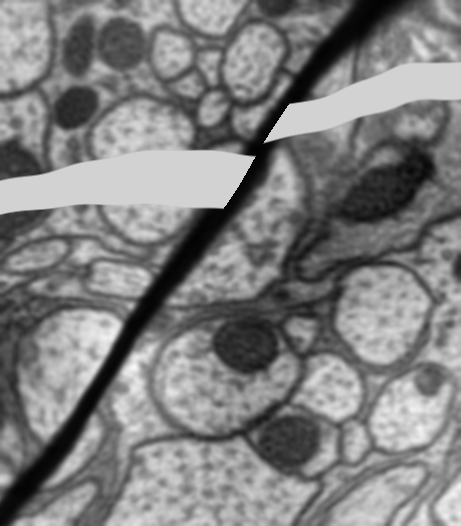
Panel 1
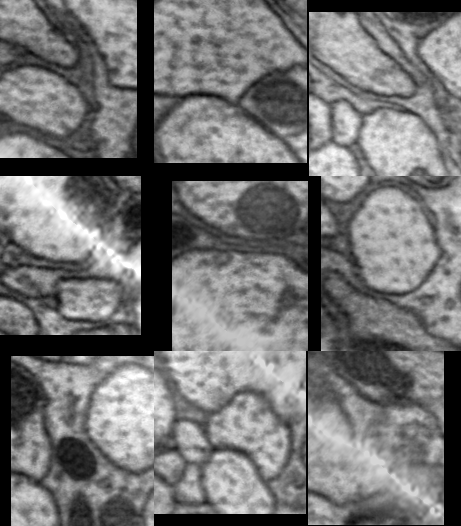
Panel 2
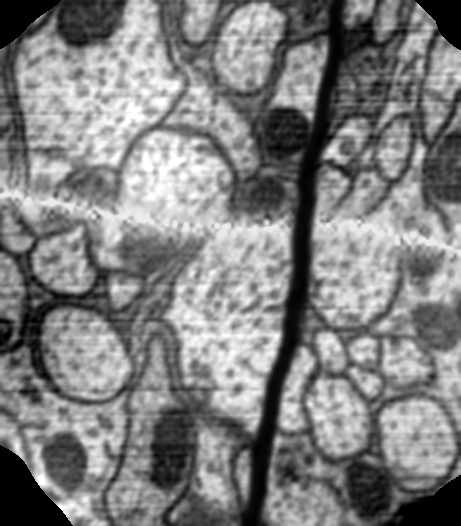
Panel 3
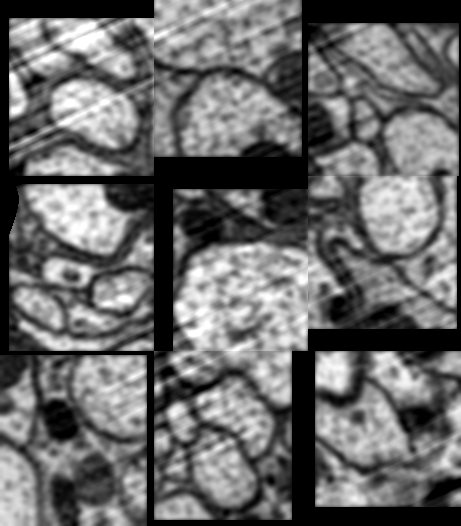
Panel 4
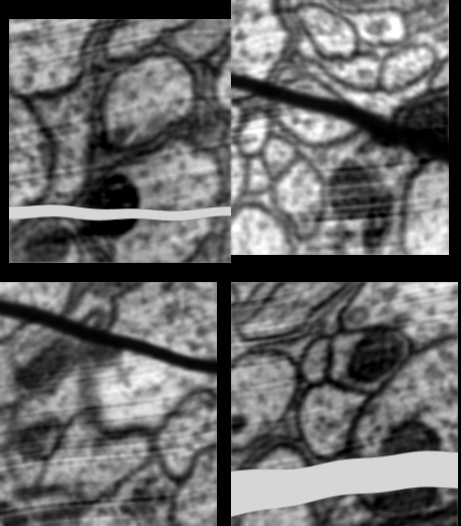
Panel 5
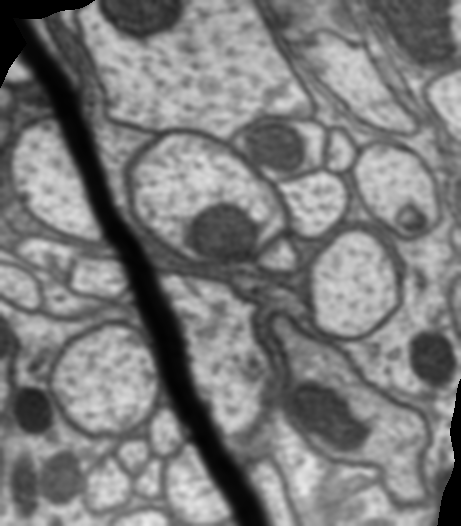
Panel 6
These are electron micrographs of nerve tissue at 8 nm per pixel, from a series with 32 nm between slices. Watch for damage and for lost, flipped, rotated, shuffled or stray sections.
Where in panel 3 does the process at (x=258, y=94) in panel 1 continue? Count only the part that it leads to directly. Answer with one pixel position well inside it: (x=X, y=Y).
(x=338, y=411)

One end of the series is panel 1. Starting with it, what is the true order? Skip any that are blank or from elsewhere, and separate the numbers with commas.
1, 2, 6, 3, 4, 5

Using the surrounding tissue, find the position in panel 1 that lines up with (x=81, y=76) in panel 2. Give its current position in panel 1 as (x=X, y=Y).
(x=103, y=464)

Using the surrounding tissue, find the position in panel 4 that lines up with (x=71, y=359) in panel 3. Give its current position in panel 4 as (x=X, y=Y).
(x=409, y=200)

